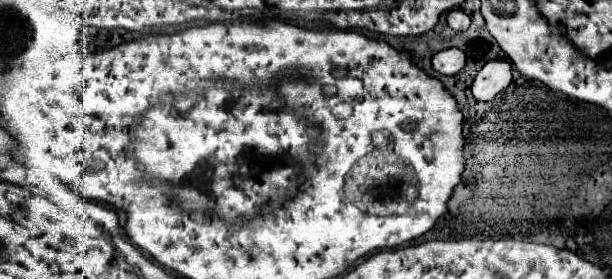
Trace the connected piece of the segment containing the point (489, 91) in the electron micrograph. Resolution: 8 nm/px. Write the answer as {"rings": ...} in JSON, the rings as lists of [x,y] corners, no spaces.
{"rings":[[[489,60],[473,80],[473,96],[477,100],[493,100],[511,84],[511,64],[507,60]]]}

